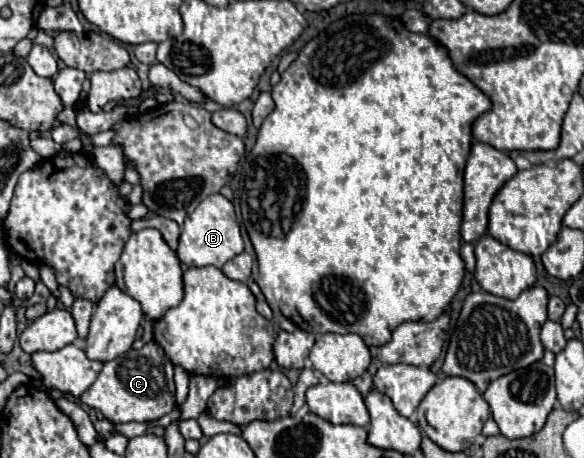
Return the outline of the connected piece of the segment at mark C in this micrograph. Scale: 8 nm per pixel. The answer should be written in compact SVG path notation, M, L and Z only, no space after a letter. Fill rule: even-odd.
M148 342L140 350L128 350L124 356L118 356L118 358L106 362L102 372L98 374L96 382L82 396L78 396L78 402L102 412L104 418L108 418L114 424L158 420L174 408L174 366L156 342Z

